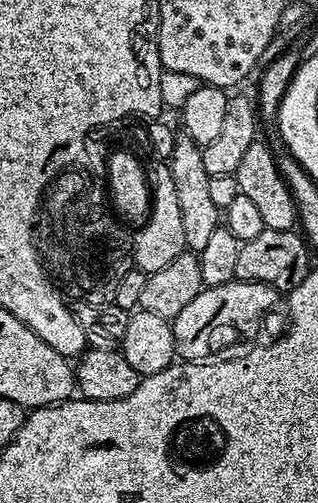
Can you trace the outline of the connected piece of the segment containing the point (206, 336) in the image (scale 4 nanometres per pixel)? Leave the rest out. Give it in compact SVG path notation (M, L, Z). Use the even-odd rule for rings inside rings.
M233 280L217 286L205 286L198 292L198 296L194 296L194 300L190 300L190 304L186 304L186 308L182 308L182 312L178 312L176 318L171 319L177 355L184 360L208 360L219 355L216 354L219 350L224 350L227 346L250 337L259 328L260 321L267 316L268 309L275 304L276 298L278 298L278 291L273 286L257 282Z

